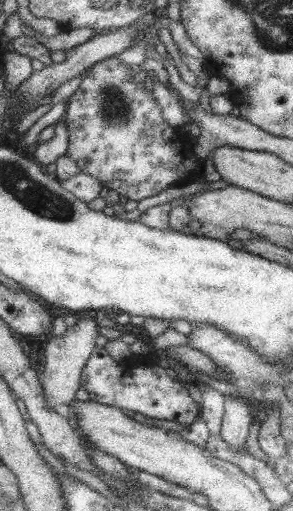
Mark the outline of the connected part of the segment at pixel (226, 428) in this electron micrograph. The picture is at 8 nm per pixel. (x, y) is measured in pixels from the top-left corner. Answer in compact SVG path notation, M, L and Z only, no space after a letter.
M226 398L224 400L224 408L221 416L221 427L219 437L227 442L236 454L242 454L239 446L244 444L248 432L248 425L252 421L250 416L250 408L239 399Z

